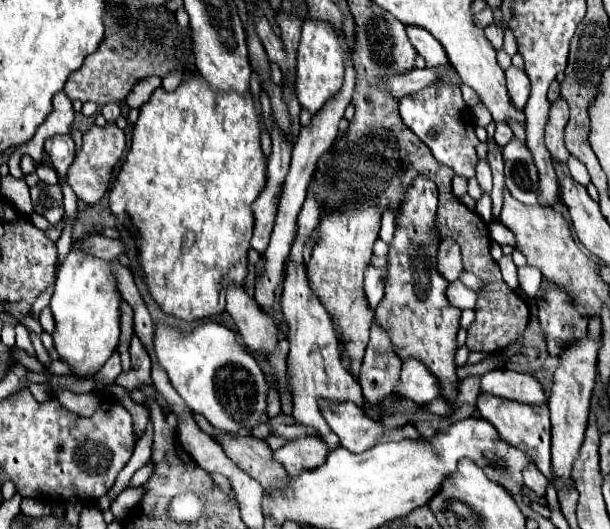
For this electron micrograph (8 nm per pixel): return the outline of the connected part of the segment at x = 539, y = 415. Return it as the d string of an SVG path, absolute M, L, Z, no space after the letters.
M487 392L479 394L475 406L481 418L489 420L499 430L503 440L525 450L533 458L537 468L551 480L551 422L549 422L547 406L529 406L521 402L511 402L511 400L505 400Z

